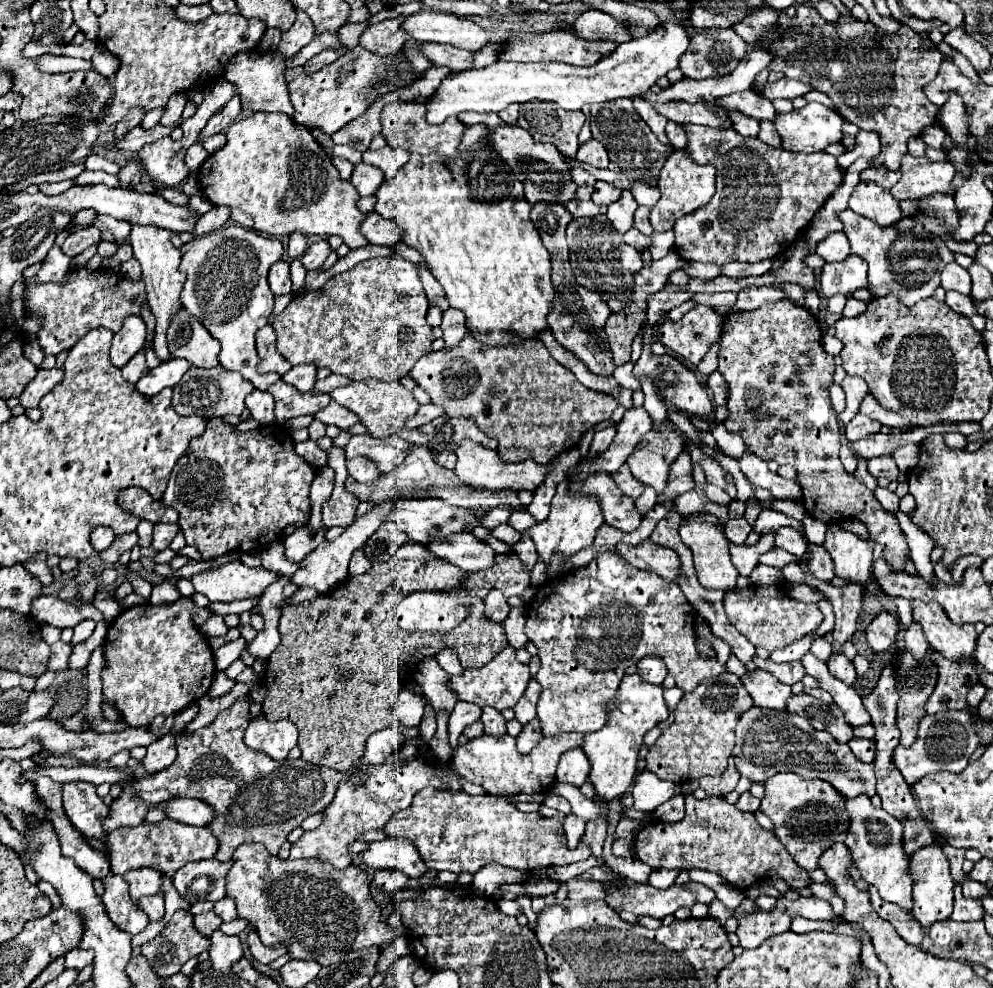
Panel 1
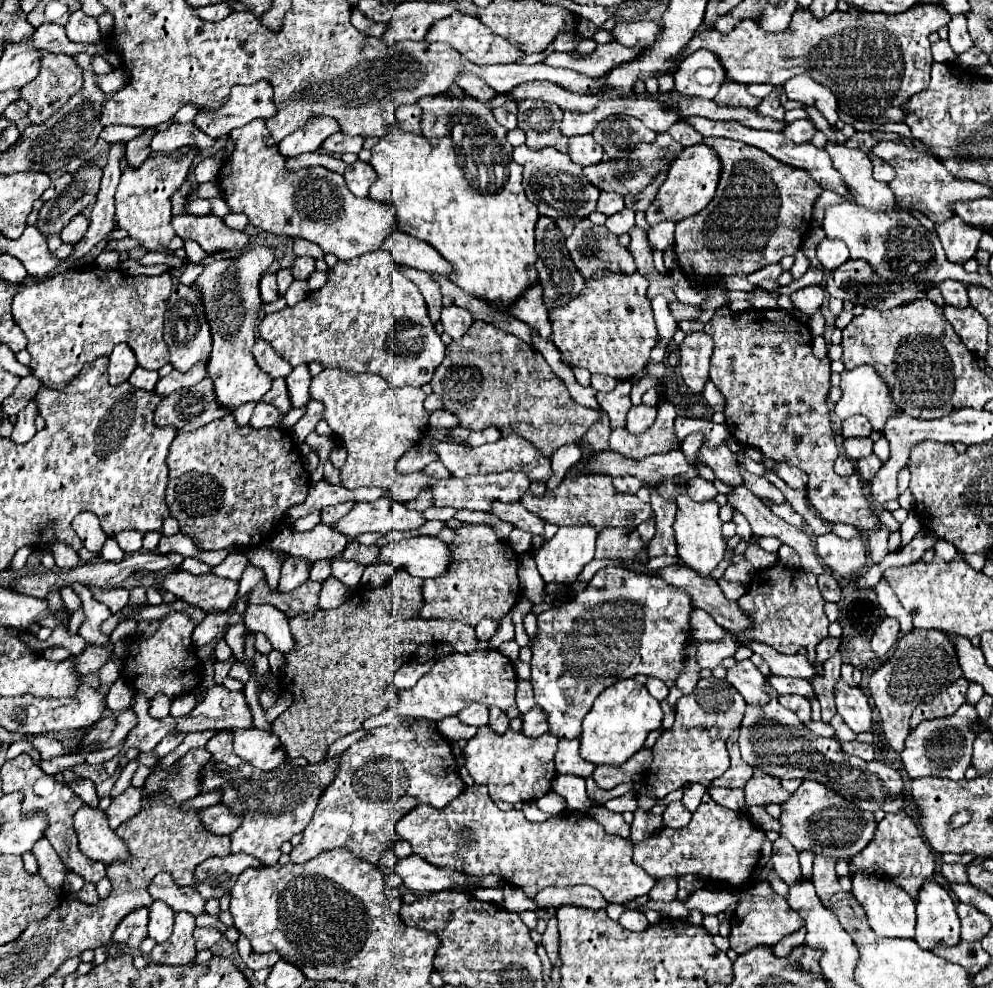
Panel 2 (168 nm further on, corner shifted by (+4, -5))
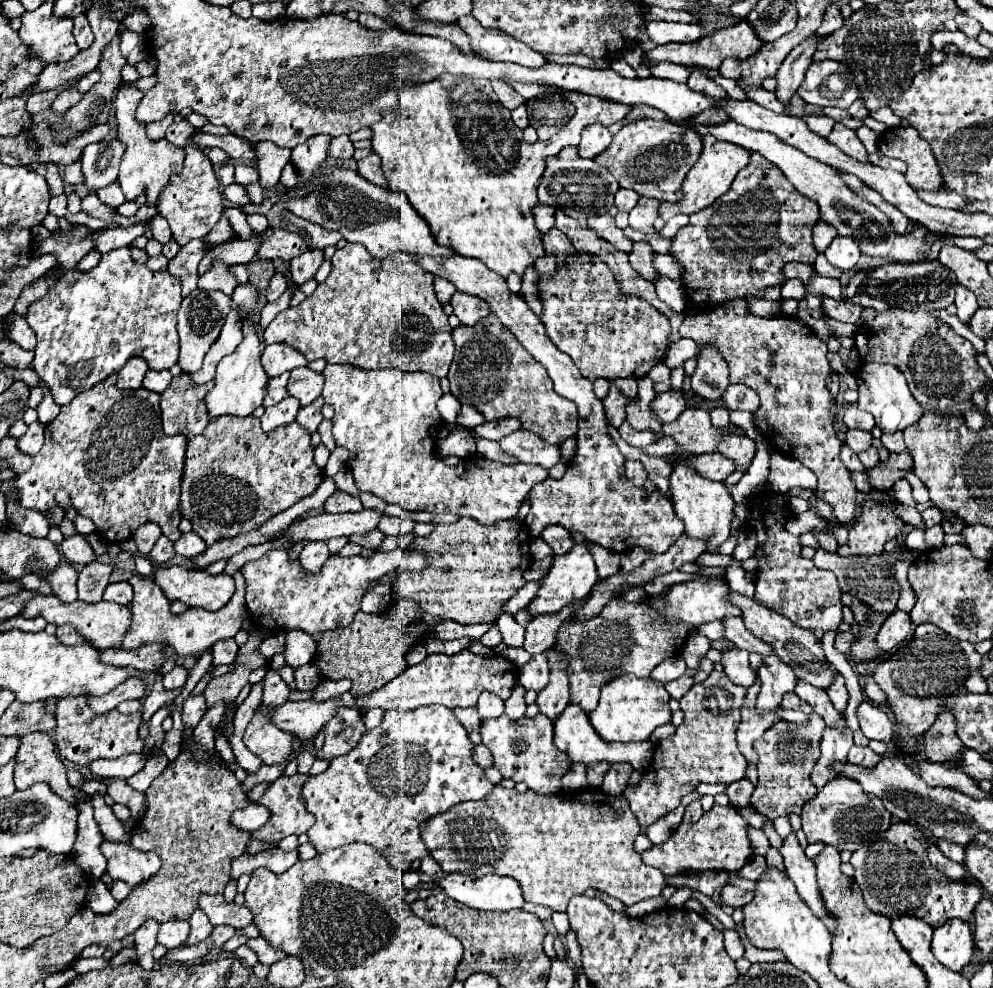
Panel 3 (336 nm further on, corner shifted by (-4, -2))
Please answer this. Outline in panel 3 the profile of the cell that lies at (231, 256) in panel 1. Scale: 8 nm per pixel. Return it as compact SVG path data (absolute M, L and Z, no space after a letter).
M252 282L238 284L236 290L232 292L232 304L230 310L238 310L242 316L242 334L244 340L238 344L238 348L230 354L224 356L218 362L216 376L214 376L214 388L206 394L206 408L210 418L222 416L222 414L238 414L238 416L250 416L258 406L262 406L262 400L268 392L268 376L260 364L260 338L256 332L254 324L254 314L256 314L256 304L258 304L258 288Z

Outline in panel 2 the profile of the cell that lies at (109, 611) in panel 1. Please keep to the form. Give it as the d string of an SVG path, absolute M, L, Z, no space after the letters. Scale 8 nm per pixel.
M70 587L60 589L60 595L62 595L62 601L64 601L64 607L66 607L70 613L74 613L74 611L80 607L80 597L78 597Z

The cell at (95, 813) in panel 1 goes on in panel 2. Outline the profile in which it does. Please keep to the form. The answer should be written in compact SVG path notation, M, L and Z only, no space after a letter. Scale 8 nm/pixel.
M84 805L74 815L74 827L80 841L80 851L88 859L104 865L116 861L126 863L130 859L126 843L108 827L108 819L104 811Z

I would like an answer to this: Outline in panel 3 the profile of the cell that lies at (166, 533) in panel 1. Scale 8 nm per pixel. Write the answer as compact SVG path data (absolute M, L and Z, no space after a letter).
M188 532L188 534L182 534L174 542L174 550L176 550L176 554L180 554L184 558L194 558L202 550L206 550L206 544L204 544L204 540L196 532Z

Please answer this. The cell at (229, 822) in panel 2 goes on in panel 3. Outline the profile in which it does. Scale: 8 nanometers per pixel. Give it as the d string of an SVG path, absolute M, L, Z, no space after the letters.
M248 804L246 808L236 810L230 816L230 822L236 828L240 828L240 830L250 832L250 830L256 830L256 828L264 826L268 822L268 818L270 818L270 812L264 806L260 806L260 804Z

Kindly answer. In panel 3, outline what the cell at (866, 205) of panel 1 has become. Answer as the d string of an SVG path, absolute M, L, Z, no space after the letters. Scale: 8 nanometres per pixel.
M836 124L834 130L828 136L828 142L836 144L846 156L860 160L860 162L868 162L868 152L864 148L864 144L856 138L856 132L846 128L844 124Z

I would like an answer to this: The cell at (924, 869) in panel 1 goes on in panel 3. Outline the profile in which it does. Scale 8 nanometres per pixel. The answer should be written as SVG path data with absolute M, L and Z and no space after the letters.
M954 918L934 928L932 954L946 968L960 972L962 966L970 962L972 950L974 950L974 942L972 942L972 930L968 922Z

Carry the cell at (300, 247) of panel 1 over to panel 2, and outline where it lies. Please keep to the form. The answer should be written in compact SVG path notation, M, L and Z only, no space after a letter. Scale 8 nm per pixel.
M282 269L282 271L278 271L278 273L276 273L276 277L278 277L278 291L280 291L280 297L284 297L286 289L288 289L288 287L290 287L290 283L294 281L294 277L292 277L290 269Z

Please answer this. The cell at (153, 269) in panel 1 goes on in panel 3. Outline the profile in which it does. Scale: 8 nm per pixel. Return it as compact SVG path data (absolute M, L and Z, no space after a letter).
M122 86L114 98L114 116L116 116L118 140L126 146L126 152L124 152L122 162L120 162L118 182L120 182L120 188L122 188L128 202L136 200L138 196L144 196L148 206L158 206L158 198L162 196L162 192L170 184L170 176L182 172L186 152L184 152L184 148L170 144L168 140L150 142L150 138L146 138L144 124L134 118L134 110L136 110L140 98L142 98L142 92L132 88L132 86Z

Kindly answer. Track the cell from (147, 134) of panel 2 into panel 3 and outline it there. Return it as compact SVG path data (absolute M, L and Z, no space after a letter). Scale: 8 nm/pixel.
M174 116L164 118L162 122L152 122L152 124L148 124L148 126L146 126L146 134L148 134L148 138L154 140L154 142L162 140L164 134L166 134L166 128L172 124L172 120L174 120Z

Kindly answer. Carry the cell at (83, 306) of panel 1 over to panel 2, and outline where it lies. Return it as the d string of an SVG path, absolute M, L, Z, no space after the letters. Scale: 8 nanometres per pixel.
M96 265L74 269L90 271L70 271L24 285L12 301L14 321L28 337L26 349L32 355L32 375L44 387L62 391L86 365L102 355L110 355L118 343L126 343L134 351L140 367L164 367L170 361L162 339L164 313L172 289L170 275L130 277L120 269L100 269Z

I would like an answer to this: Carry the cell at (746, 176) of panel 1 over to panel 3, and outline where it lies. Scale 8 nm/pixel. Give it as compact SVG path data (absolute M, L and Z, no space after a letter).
M750 152L750 164L738 174L730 186L730 190L720 196L708 208L702 208L690 214L690 224L680 228L672 240L670 254L682 266L684 286L692 292L691 300L695 305L710 300L708 304L722 304L734 298L762 298L762 290L766 286L784 284L782 266L786 262L804 262L814 264L816 250L812 246L812 228L818 222L818 204L800 194L770 160L766 160L758 152Z

